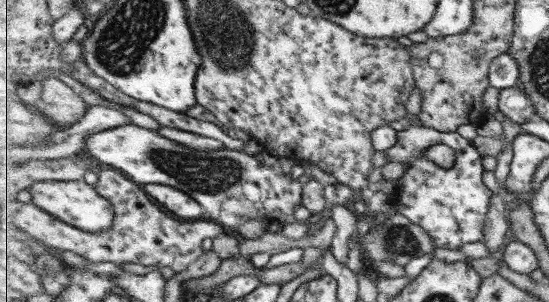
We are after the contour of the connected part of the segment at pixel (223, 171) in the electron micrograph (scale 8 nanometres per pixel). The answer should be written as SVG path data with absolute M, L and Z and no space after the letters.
M132 122L88 136L86 150L102 166L124 172L134 182L164 183L184 191L205 208L204 217L228 228L235 229L251 218L268 216L272 211L284 215L284 224L308 222L308 218L294 218L296 206L303 204L303 184L284 174L278 165L266 166L260 156L231 149L194 150L160 136L158 130L154 132Z

